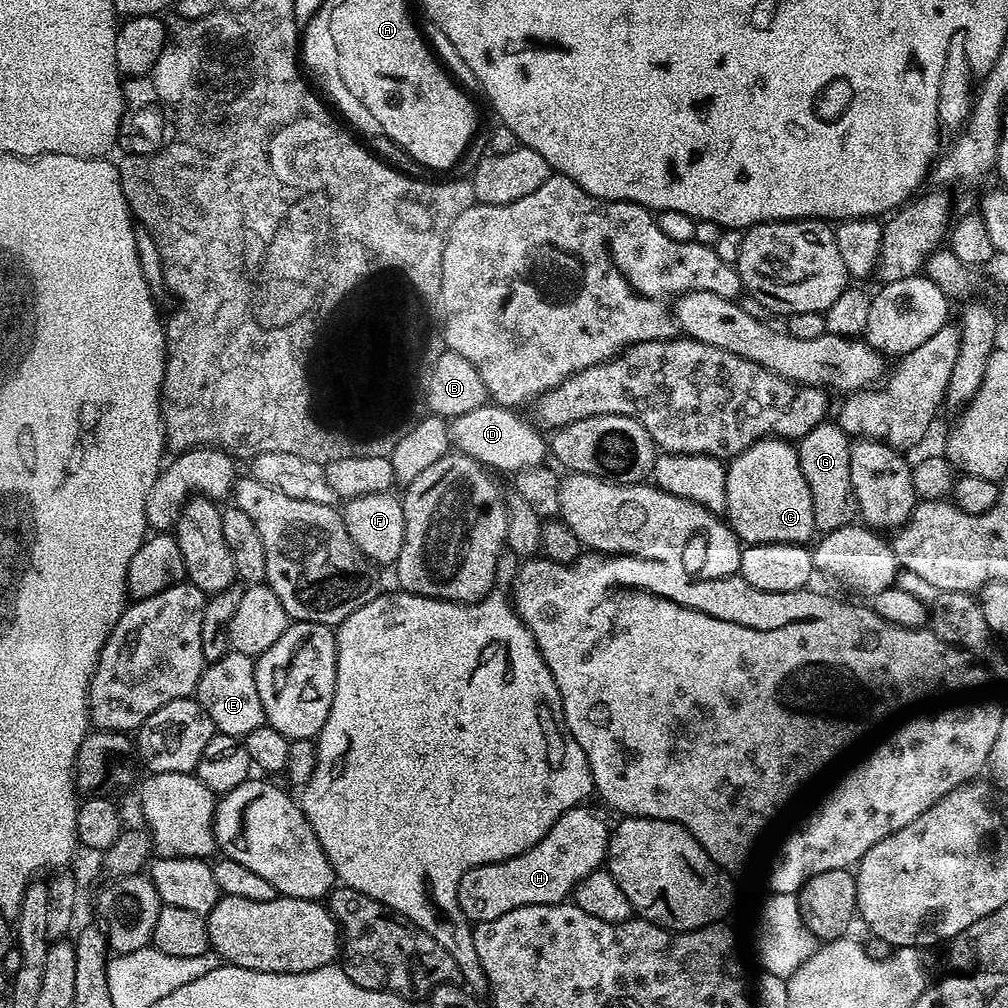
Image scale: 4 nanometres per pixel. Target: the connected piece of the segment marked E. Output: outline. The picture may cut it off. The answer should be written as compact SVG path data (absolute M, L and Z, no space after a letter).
M229 650L218 662L208 664L198 678L194 698L206 710L210 722L222 736L243 738L250 730L265 727L262 698L258 698L258 682L254 682L255 659L246 654Z

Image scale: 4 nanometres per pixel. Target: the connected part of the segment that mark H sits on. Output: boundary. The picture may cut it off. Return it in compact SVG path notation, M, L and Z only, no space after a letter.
M588 806L566 810L550 826L550 830L530 850L502 862L483 864L466 870L458 882L458 902L469 921L502 918L518 906L563 904L571 897L582 878L597 871L608 855L610 824Z

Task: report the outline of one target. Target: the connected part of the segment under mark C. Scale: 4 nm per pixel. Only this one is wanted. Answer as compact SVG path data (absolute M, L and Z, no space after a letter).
M783 438L755 440L750 447L731 457L726 464L726 523L745 545L749 544L802 544L817 535L814 522L814 504L810 502L810 486L802 478L795 447Z

